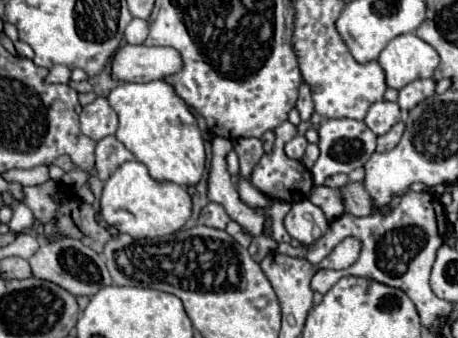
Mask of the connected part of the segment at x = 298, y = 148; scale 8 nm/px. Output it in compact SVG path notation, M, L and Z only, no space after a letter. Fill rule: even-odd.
M295 135L295 137L285 145L285 153L287 153L291 159L301 159L307 145L309 145L309 143L307 143L307 139L305 139L303 135Z

